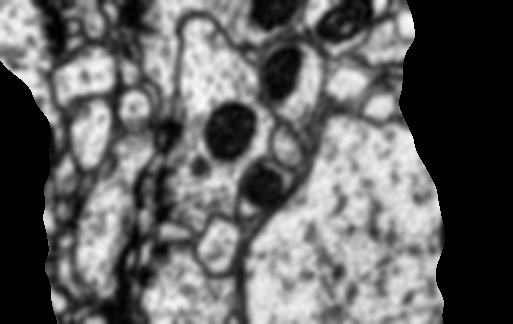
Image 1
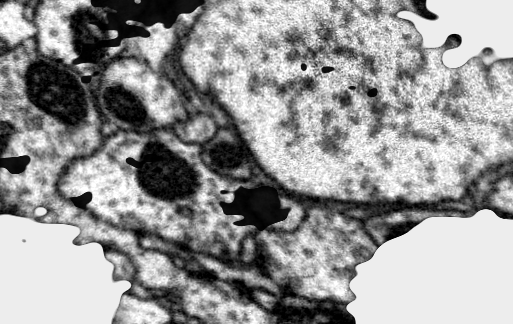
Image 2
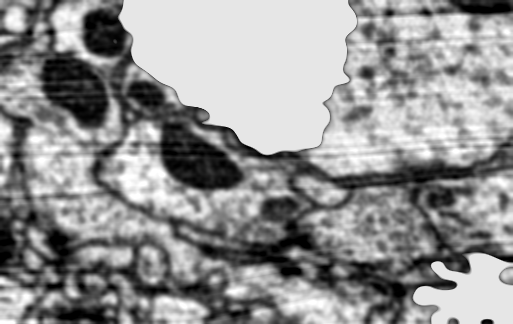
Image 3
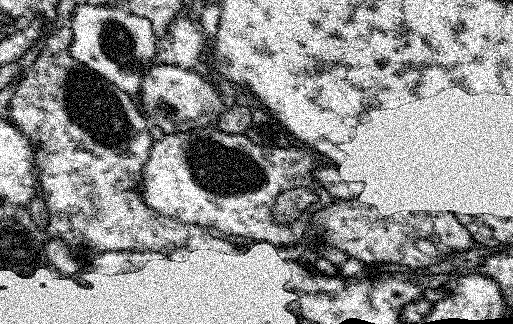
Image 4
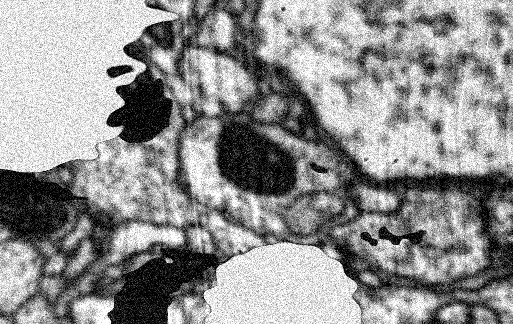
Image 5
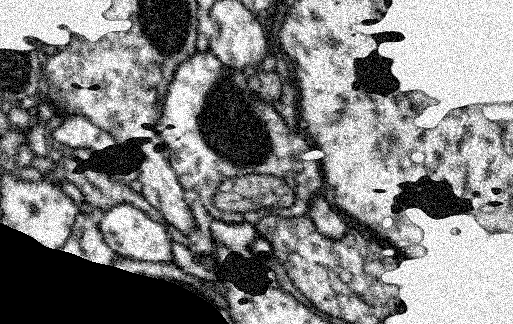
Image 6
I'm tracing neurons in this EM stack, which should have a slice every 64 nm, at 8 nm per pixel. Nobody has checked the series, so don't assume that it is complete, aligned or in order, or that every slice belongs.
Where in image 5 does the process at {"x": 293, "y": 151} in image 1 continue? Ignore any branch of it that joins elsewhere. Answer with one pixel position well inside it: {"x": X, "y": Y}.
{"x": 274, "y": 108}

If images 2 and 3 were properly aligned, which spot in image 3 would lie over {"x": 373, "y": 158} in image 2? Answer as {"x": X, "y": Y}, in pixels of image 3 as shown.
{"x": 401, "y": 127}

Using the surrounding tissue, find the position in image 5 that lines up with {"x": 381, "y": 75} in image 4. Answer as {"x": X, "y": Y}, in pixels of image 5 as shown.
{"x": 418, "y": 67}

